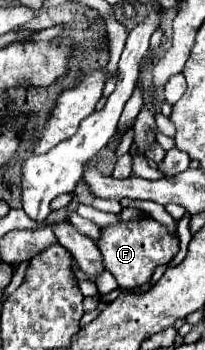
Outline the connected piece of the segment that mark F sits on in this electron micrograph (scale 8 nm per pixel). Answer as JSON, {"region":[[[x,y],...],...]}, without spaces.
{"region":[[[131,220],[131,222],[119,222],[117,226],[103,228],[103,236],[99,242],[99,250],[103,254],[105,270],[109,270],[115,280],[119,282],[119,288],[137,288],[149,282],[155,266],[167,264],[179,250],[179,240],[173,238],[165,226],[149,220]]]}

